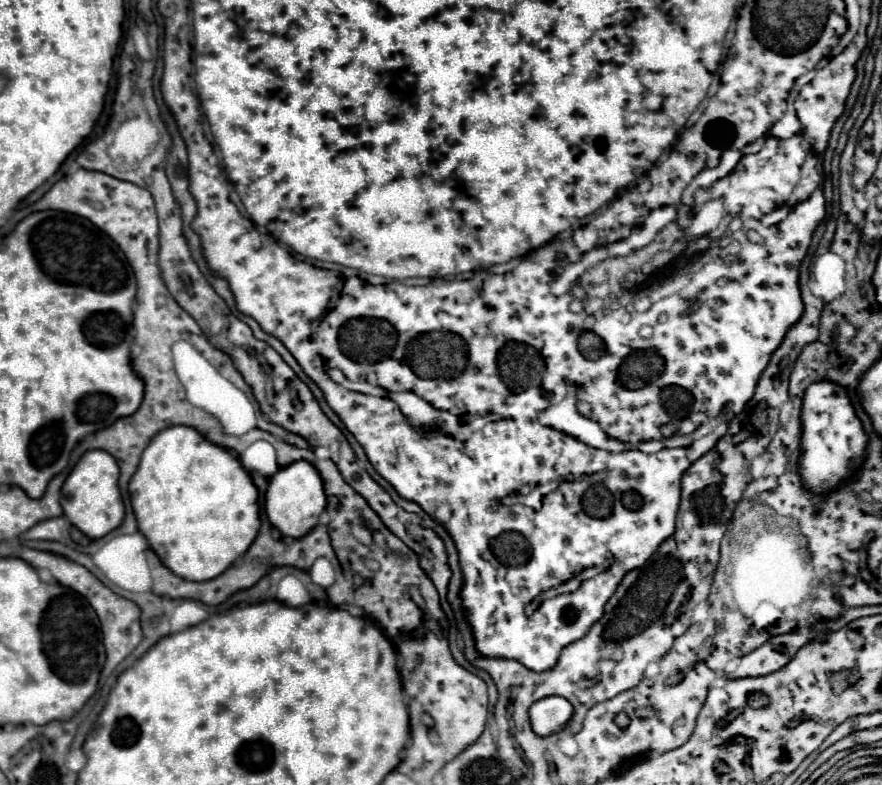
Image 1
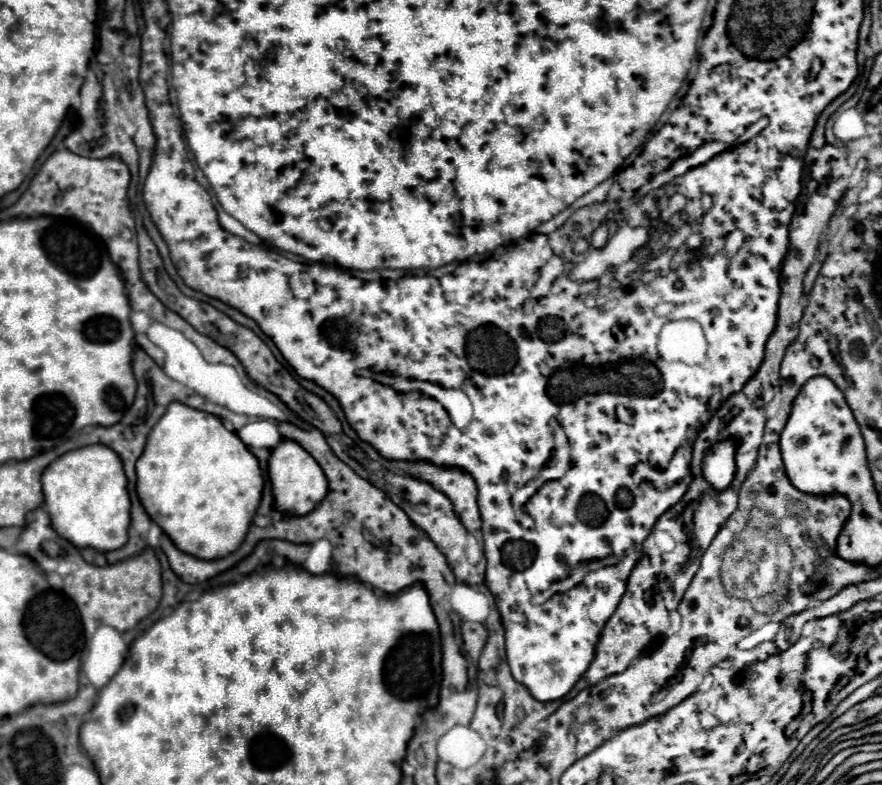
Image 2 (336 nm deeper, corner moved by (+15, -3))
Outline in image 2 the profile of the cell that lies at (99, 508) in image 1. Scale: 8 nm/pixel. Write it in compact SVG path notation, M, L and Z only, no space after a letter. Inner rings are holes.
M88 445L64 453L46 467L42 475L42 491L42 509L50 515L56 533L72 545L112 551L128 541L130 497L122 461L112 449L104 445Z

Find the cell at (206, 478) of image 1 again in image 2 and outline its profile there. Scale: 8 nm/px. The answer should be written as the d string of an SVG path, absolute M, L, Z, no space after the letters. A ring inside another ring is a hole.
M170 403L148 435L144 455L136 461L136 493L148 517L162 527L170 541L196 559L222 559L234 553L246 537L262 495L262 471L258 459L248 451L236 433L226 431L222 421L210 413Z

